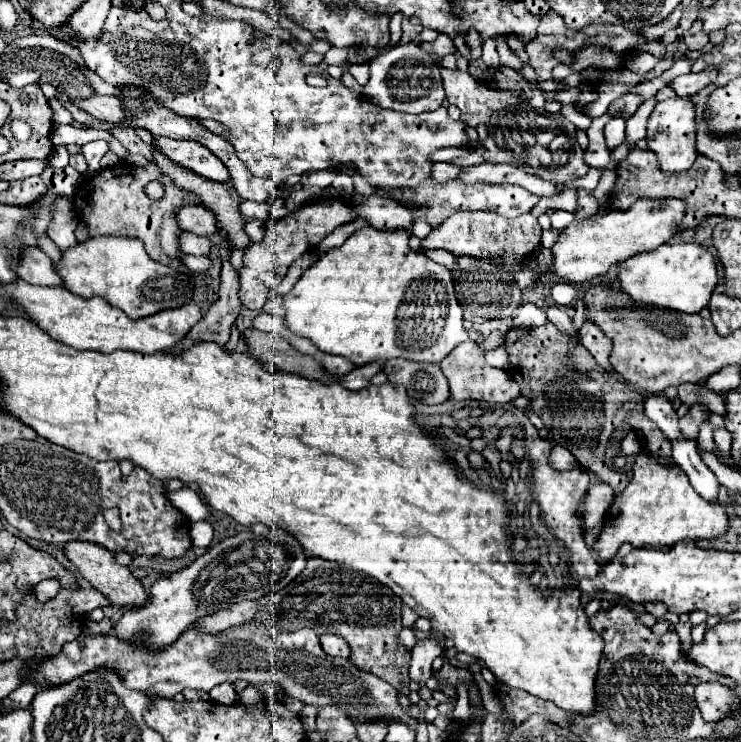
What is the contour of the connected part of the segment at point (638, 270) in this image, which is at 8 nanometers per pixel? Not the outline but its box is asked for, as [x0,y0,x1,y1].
[616,244,718,312]

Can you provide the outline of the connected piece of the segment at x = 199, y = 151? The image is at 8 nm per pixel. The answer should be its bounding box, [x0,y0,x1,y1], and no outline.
[154,136,228,182]

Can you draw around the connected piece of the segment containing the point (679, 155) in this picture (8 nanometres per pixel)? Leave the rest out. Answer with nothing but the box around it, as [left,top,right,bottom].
[646,98,698,172]

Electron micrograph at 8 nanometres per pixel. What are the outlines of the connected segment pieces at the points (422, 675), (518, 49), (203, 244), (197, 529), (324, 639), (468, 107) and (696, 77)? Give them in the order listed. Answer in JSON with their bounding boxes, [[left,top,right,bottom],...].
[[408,638,444,684],[507,35,529,65],[180,232,210,256],[190,522,212,548],[320,634,350,658],[438,64,524,128],[670,66,718,96]]

